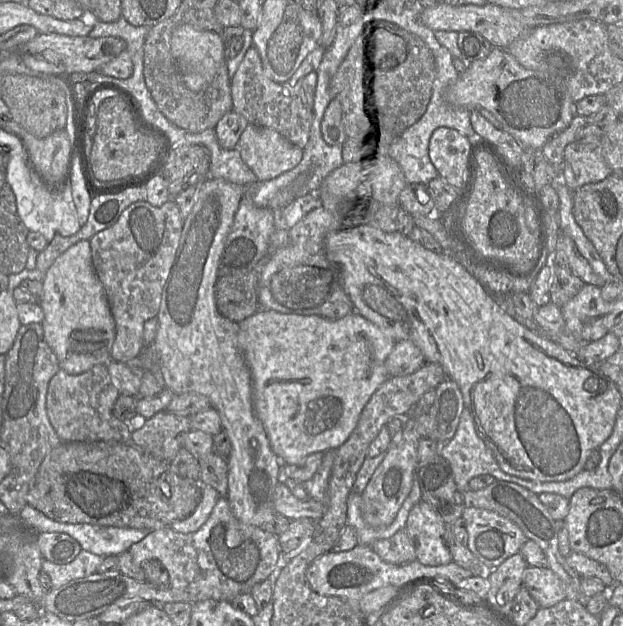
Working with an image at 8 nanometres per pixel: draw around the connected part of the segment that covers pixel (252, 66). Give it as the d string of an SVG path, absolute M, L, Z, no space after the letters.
M251 46L230 79L232 110L246 118L249 124L274 129L302 149L308 141L312 124L316 83L317 71L307 74L294 85L270 80L263 72L257 49Z

